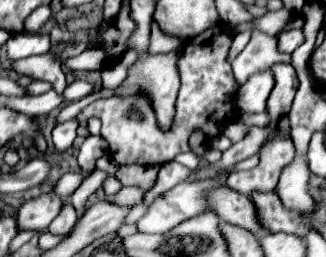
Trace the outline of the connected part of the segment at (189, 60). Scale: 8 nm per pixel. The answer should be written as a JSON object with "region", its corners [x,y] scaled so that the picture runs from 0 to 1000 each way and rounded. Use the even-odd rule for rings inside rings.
{"region":[[[656,89],[650,105],[638,105],[632,136],[601,136],[589,152],[577,152],[552,198],[552,245],[546,276],[552,276],[552,354],[546,354],[546,385],[540,385],[540,463],[528,471],[528,494],[515,510],[497,510],[479,479],[479,440],[466,424],[466,393],[454,385],[448,362],[411,362],[411,370],[344,370],[331,385],[301,385],[288,393],[276,416],[264,416],[252,440],[307,455],[313,471],[313,541],[331,556],[331,595],[337,611],[356,626],[374,619],[374,634],[423,634],[423,642],[485,642],[485,634],[515,634],[528,626],[546,595],[583,588],[577,564],[577,533],[595,510],[620,510],[632,525],[632,541],[644,541],[650,525],[663,525],[663,510],[687,502],[687,447],[724,447],[724,424],[712,416],[712,385],[724,385],[724,354],[730,354],[730,323],[712,292],[712,261],[699,237],[699,191],[712,167],[712,136],[706,113],[687,89]]]}

